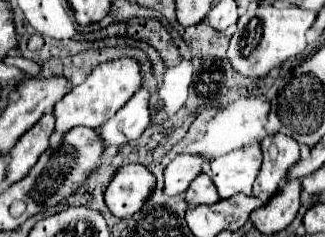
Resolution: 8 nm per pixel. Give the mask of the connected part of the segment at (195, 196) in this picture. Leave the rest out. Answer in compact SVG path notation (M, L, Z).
M203 173L203 175L199 175L199 179L195 179L191 183L191 187L185 193L185 199L187 199L189 207L195 207L195 205L217 203L219 195L217 195L217 189L215 189L213 181Z

